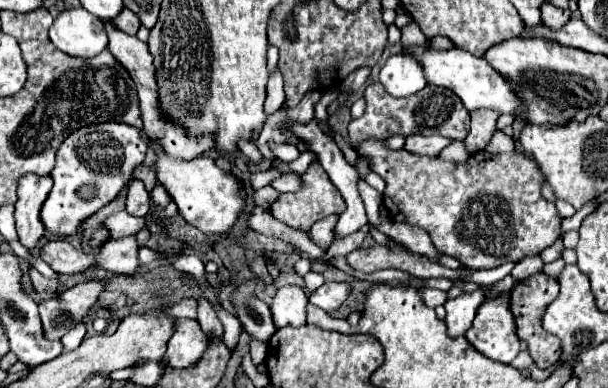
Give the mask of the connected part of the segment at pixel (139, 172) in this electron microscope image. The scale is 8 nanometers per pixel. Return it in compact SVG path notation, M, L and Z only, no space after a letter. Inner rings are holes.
M140 165L140 167L136 167L136 171L134 171L134 175L132 175L132 177L142 179L142 181L144 181L144 185L146 185L146 189L148 189L148 191L152 191L152 187L154 187L154 173L152 173L152 169L148 169L148 167Z

